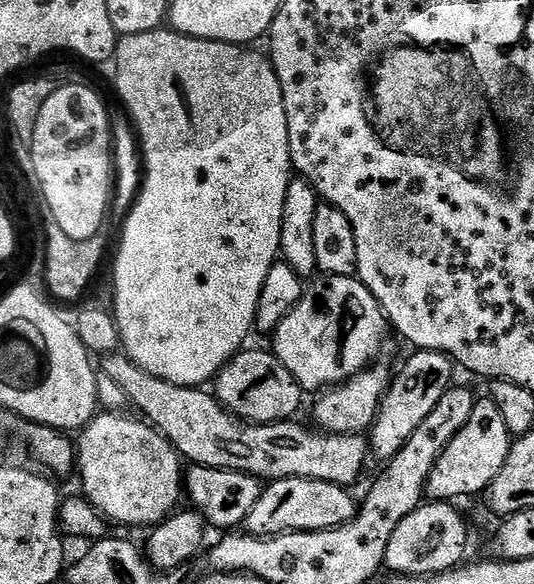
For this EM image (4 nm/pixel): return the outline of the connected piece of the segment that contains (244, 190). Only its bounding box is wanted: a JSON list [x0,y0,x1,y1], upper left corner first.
[112,29,292,387]

